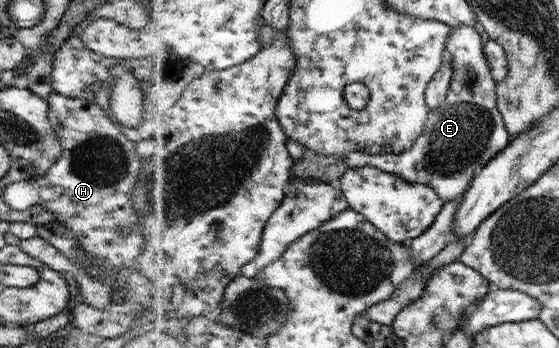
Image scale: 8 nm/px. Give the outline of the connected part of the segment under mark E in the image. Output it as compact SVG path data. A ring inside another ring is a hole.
M456 26L447 37L445 53L453 65L453 76L445 103L429 110L425 131L410 149L402 153L376 155L365 151L352 151L345 159L352 168L374 166L388 173L401 175L406 181L430 186L445 202L462 195L473 177L480 172L498 152L508 147L512 139L505 120L497 108L497 80L493 77L485 53L485 43L474 26Z

